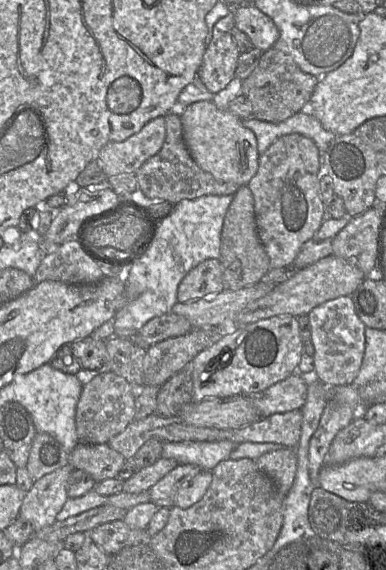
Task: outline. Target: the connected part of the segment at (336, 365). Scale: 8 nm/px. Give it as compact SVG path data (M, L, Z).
M350 296L329 300L308 313L311 342L315 349L314 368L319 381L328 388L352 385L365 351L365 325L355 313Z

